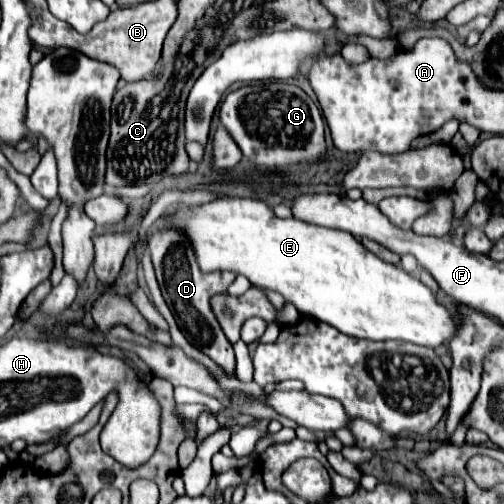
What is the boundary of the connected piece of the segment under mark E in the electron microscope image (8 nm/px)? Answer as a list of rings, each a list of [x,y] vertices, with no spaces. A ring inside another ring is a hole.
[[[225,197],[201,207],[181,209],[171,215],[167,225],[177,225],[187,233],[197,253],[201,271],[209,273],[219,269],[245,275],[251,285],[279,291],[299,309],[299,313],[323,321],[345,335],[371,341],[409,341],[437,349],[445,345],[445,341],[451,341],[459,331],[459,319],[439,303],[437,295],[429,287],[425,287],[417,277],[409,275],[401,267],[381,261],[347,231],[309,225],[295,217],[279,219],[263,201],[241,197]]]

